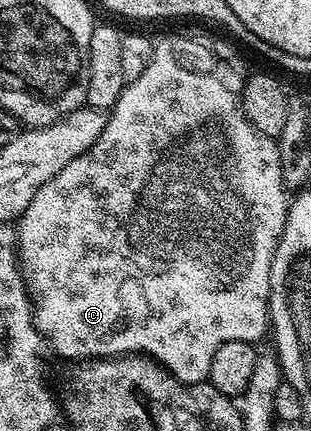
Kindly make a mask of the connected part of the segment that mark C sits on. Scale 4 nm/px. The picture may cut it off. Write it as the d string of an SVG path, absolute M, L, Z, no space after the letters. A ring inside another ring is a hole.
M177 33L174 37L165 37L159 40L153 46L153 54L151 55L151 63L147 63L147 68L143 70L143 75L139 75L139 79L128 82L125 90L119 95L119 99L114 103L111 112L108 114L105 126L103 127L103 135L99 135L99 139L95 139L95 143L87 151L83 151L83 155L79 155L75 159L71 159L71 163L67 163L67 167L63 167L63 171L59 171L59 175L55 175L55 179L47 179L47 183L43 183L43 187L39 187L39 191L35 191L35 199L31 199L31 203L22 211L19 220L16 222L17 230L17 255L21 262L21 274L25 276L25 288L29 291L29 296L33 302L33 321L37 324L37 329L41 332L42 337L51 342L51 349L58 353L61 357L73 357L72 359L92 359L94 357L115 357L118 355L144 355L152 357L154 361L158 361L171 376L180 381L183 385L200 385L206 380L211 371L211 359L215 359L215 351L219 351L219 347L223 343L231 343L232 341L248 341L257 343L261 336L266 336L267 330L270 328L269 320L269 288L271 287L271 259L275 259L275 247L279 243L279 239L285 230L285 220L289 214L290 194L287 192L283 183L283 171L279 163L279 147L274 138L263 135L249 122L247 116L241 109L241 99L238 90L232 89L229 85L244 86L247 80L247 72L245 73L245 65L237 58L237 53L225 41L212 41L209 37L184 37L183 34Z

